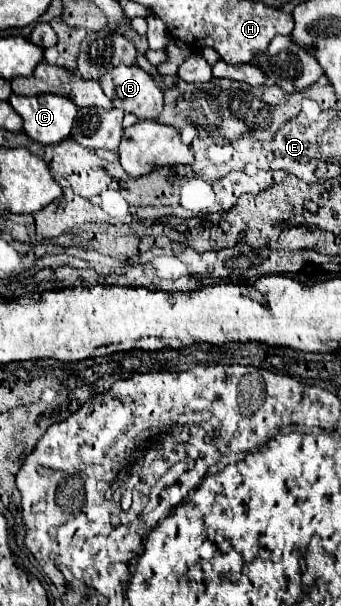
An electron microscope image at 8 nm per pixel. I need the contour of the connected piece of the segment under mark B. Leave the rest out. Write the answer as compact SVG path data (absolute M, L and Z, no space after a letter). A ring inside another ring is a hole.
M123 63L117 65L115 69L111 69L109 73L105 73L99 79L99 85L101 85L103 93L111 99L113 107L123 109L125 113L133 113L139 119L155 119L163 109L163 93L161 93L161 89L153 81L153 77L149 73L145 73L137 65L123 65Z

